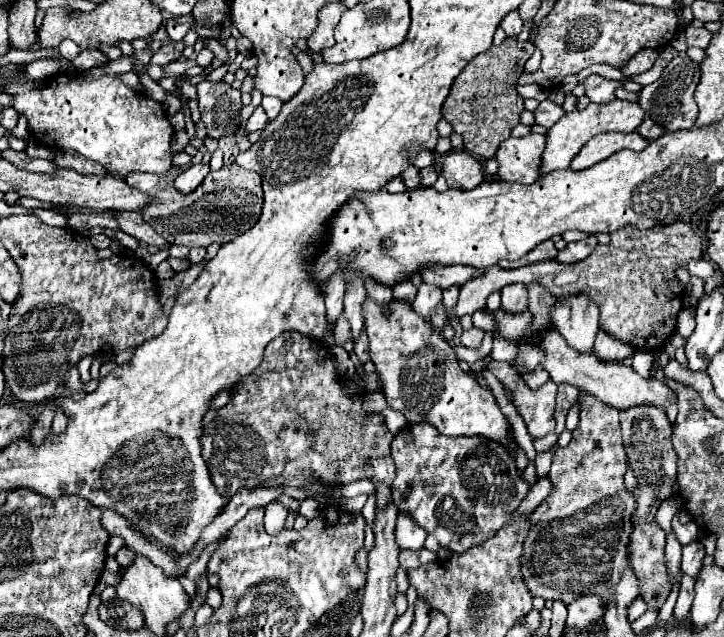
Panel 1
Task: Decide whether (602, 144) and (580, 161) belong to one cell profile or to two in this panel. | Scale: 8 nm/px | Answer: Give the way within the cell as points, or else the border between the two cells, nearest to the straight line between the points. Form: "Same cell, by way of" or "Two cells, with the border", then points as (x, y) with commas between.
Same cell, by way of (590, 150)

